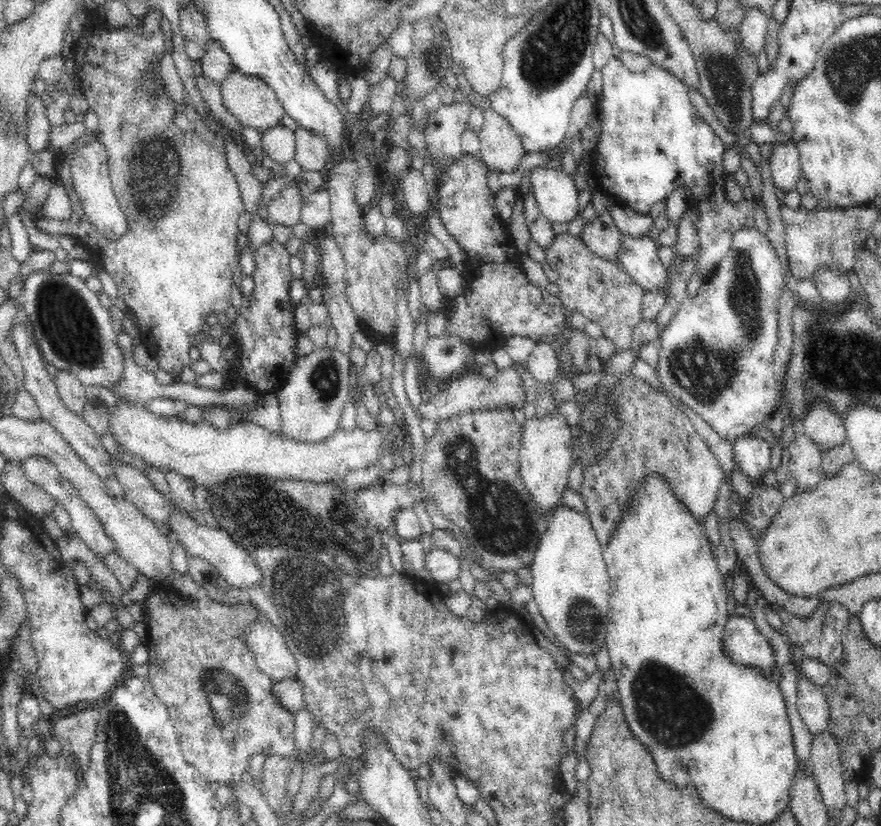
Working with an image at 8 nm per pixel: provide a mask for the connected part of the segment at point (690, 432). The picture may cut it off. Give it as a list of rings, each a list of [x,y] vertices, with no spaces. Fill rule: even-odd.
[[[628,372],[612,388],[614,396],[616,396],[616,403],[618,403],[622,430],[616,436],[610,454],[606,458],[600,458],[596,464],[592,464],[590,468],[584,470],[584,480],[582,480],[582,490],[580,490],[581,499],[584,500],[585,510],[587,510],[592,527],[598,535],[601,548],[604,549],[608,545],[613,531],[619,526],[618,520],[622,516],[622,510],[626,508],[628,498],[636,490],[638,482],[644,480],[651,473],[664,475],[664,478],[671,482],[674,494],[688,507],[690,514],[698,522],[703,522],[704,518],[708,516],[708,512],[714,508],[719,486],[724,478],[722,468],[708,444],[702,440],[687,414],[674,406],[666,394],[657,391],[644,379],[635,377]]]

